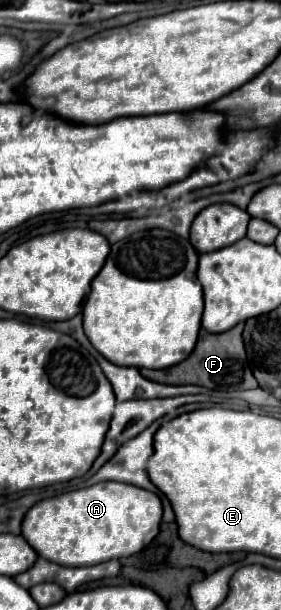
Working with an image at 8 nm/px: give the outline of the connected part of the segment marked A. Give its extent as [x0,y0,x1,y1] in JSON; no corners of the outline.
[21,481,161,565]

